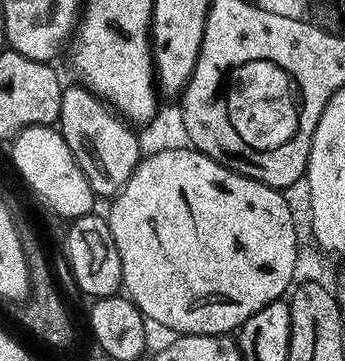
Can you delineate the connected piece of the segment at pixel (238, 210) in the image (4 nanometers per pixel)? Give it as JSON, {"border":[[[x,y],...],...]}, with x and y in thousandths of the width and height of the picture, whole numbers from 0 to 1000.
{"border":[[[557,407],[464,418],[412,435],[394,471],[383,476],[380,493],[319,565],[325,571],[316,587],[310,584],[307,609],[322,626],[325,659],[333,662],[336,690],[345,695],[354,795],[386,842],[417,867],[423,884],[449,886],[472,906],[501,914],[499,922],[635,931],[684,922],[699,900],[745,861],[759,859],[777,839],[817,828],[852,784],[864,673],[855,615],[846,612],[843,579],[823,554],[823,529],[675,476],[635,446],[617,443],[600,427],[568,418]]]}

